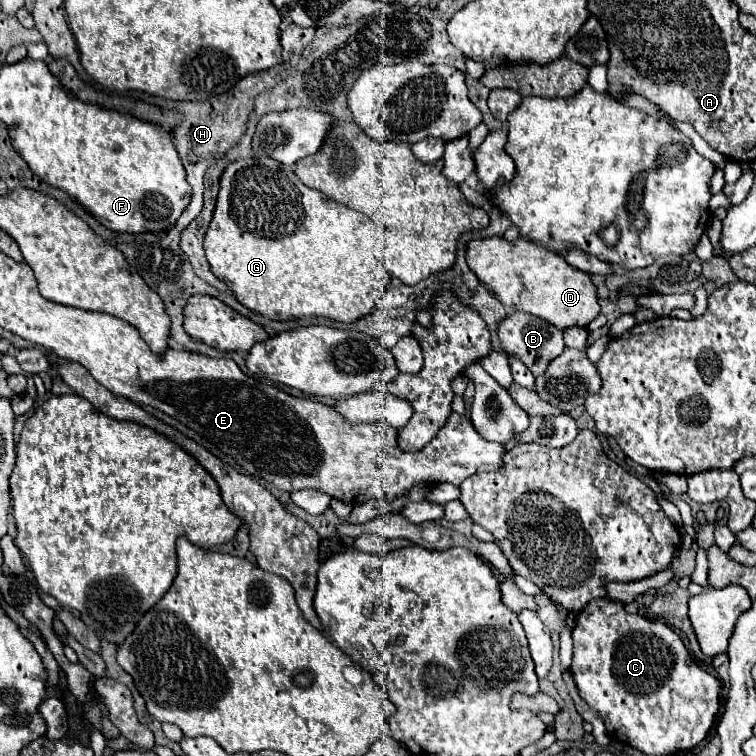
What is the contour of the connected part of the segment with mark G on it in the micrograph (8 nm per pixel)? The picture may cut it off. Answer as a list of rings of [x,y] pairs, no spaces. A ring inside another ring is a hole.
[[[249,157],[249,159],[239,159],[231,165],[227,165],[227,169],[221,175],[221,189],[219,189],[219,197],[217,197],[217,207],[215,207],[211,225],[205,233],[205,255],[207,255],[207,261],[211,265],[213,275],[227,283],[227,287],[235,293],[237,301],[243,307],[257,311],[263,317],[269,317],[269,319],[275,319],[275,321],[287,321],[287,319],[323,315],[323,317],[331,317],[331,319],[337,319],[337,321],[343,321],[343,323],[353,323],[353,321],[365,317],[367,313],[371,313],[375,309],[375,301],[385,295],[387,285],[391,283],[391,275],[383,269],[383,265],[373,255],[373,245],[369,243],[369,237],[371,237],[371,225],[369,223],[371,221],[363,213],[353,211],[353,209],[325,197],[323,193],[303,185],[295,177],[293,169],[277,165],[277,161],[273,161],[271,157]]]

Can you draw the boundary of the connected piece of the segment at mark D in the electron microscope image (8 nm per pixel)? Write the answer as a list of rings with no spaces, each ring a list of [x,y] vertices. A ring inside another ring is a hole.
[[[497,235],[471,239],[465,247],[465,259],[477,279],[487,285],[507,309],[533,313],[559,329],[573,325],[587,327],[599,315],[597,293],[591,277],[579,269],[573,269],[561,255],[537,245],[535,241],[525,237],[507,241]]]

